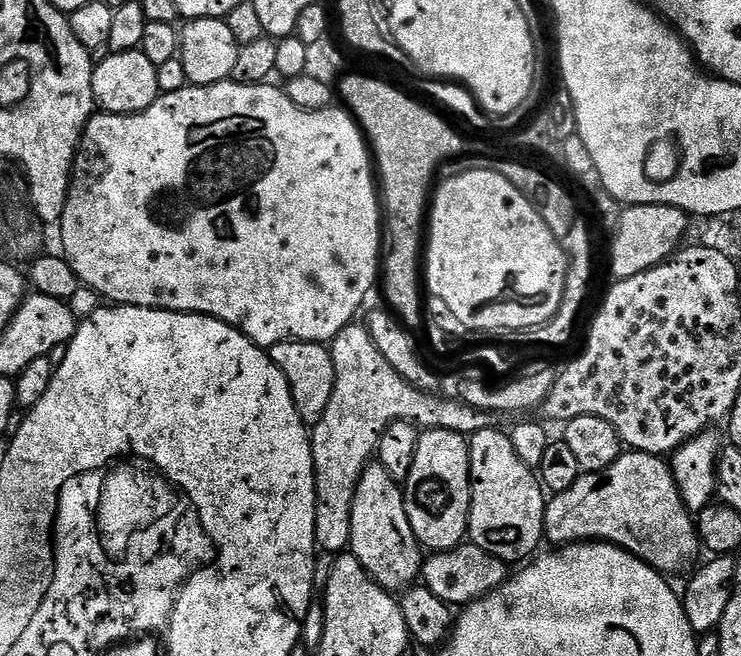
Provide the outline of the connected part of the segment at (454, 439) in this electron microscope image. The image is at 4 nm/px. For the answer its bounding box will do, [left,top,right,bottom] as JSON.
[403,428,472,553]

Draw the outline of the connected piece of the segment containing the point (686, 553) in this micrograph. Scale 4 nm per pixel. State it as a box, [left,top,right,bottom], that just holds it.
[544,450,702,574]

